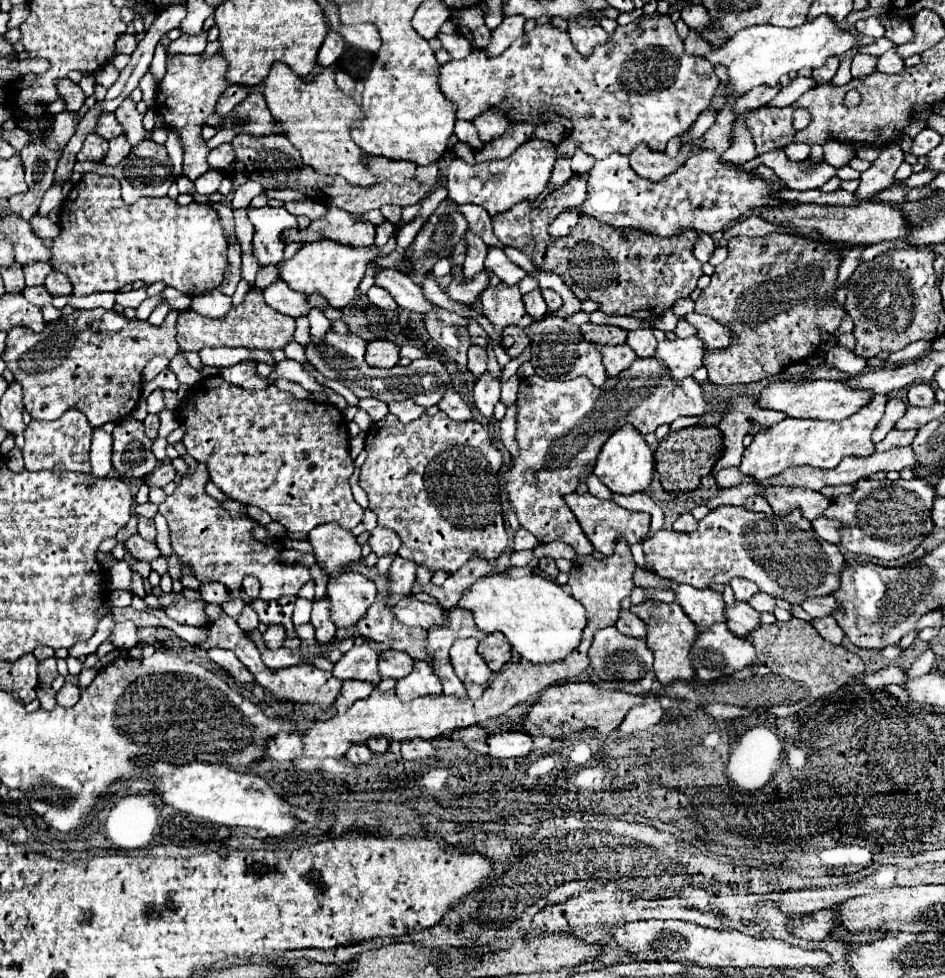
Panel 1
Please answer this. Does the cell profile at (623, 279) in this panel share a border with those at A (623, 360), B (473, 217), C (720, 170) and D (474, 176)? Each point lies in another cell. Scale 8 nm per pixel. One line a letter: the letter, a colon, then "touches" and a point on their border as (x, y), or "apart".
A: apart
B: touches (494, 233)
C: touches (605, 222)
D: touches (512, 206)

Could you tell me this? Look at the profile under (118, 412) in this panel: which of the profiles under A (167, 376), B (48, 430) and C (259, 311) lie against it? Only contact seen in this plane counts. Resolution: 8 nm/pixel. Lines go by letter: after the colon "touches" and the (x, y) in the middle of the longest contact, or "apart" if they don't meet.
A: touches (141, 389)
B: touches (62, 414)
C: touches (176, 331)

